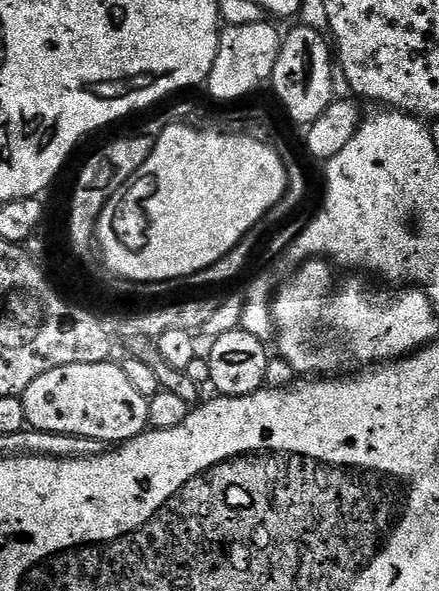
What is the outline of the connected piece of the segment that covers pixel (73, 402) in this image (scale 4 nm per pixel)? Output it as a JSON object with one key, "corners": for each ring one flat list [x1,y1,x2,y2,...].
{"corners":[[112,360,67,363,67,367,55,367,55,371,39,375,20,396,23,411,27,411,28,428,39,433,75,435,102,443,124,443,146,432,149,429,149,398,135,391,120,364,113,364]]}

